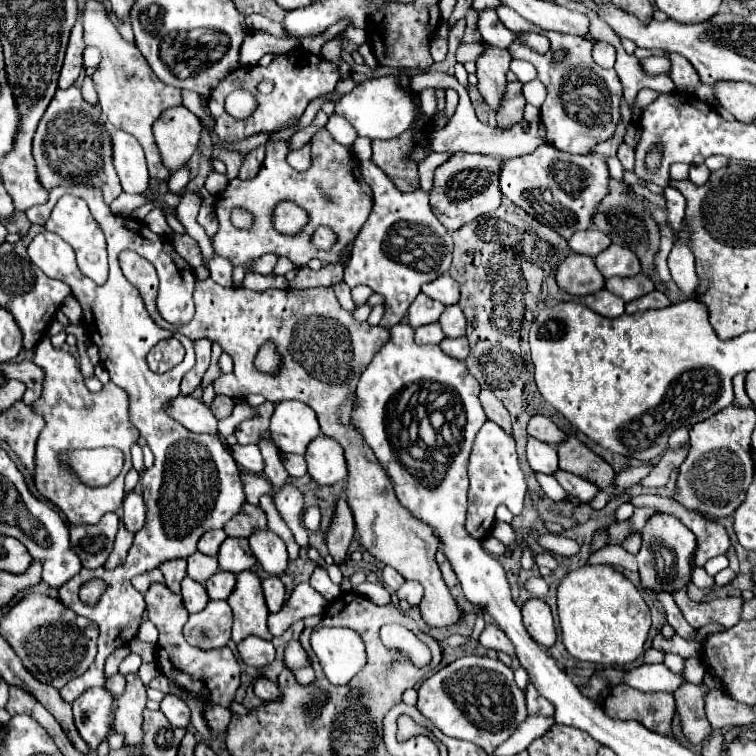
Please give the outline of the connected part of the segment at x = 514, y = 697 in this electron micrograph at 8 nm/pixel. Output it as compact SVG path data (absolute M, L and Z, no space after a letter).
M463 656L441 668L419 686L419 712L431 720L445 736L481 746L491 754L505 742L517 724L527 718L525 694L513 680L513 670L501 660L487 656Z

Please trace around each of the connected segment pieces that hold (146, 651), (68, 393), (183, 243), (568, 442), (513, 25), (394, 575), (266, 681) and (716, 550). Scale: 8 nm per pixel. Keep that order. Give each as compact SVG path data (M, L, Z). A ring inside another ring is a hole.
M133 638L129 648L131 648L131 652L139 654L143 662L153 662L155 660L155 652L157 652L155 644L147 644L147 642L141 642L139 638Z
M43 336L39 340L33 362L45 370L43 394L33 404L33 408L41 412L45 418L45 428L39 434L35 452L35 486L47 500L51 500L63 510L69 524L97 524L103 514L117 512L123 504L125 498L123 478L131 470L129 448L139 438L137 428L129 422L127 394L113 382L103 386L103 390L97 394L89 392L75 358L61 348L53 348L49 336ZM101 446L119 448L125 456L121 474L107 486L93 488L89 484L83 484L75 472L69 472L69 468L65 468L65 464L57 460L57 456L67 450L101 448Z
M175 234L175 236L171 238L171 242L173 242L177 254L179 254L183 260L187 260L187 262L191 264L191 268L197 268L197 266L203 264L199 246L197 246L197 242L195 242L191 236L187 236L187 234L177 236L177 234Z
M573 436L565 438L557 446L557 454L559 454L561 470L573 472L573 474L577 474L585 480L591 480L603 488L601 494L591 502L591 508L601 510L607 504L607 498L611 494L619 494L619 490L611 490L615 470L603 458L599 458L593 450L589 450L583 442L579 442L577 438L573 438Z
M497 8L497 14L501 22L513 30L513 32L525 32L525 30L535 30L541 32L549 38L551 48L547 54L537 54L531 48L515 42L509 48L509 54L519 60L527 60L537 68L537 78L543 82L547 88L547 100L541 106L541 122L547 132L547 142L563 152L569 154L591 154L591 150L613 136L615 126L619 122L619 100L621 100L621 82L617 72L605 70L595 64L591 50L593 44L585 38L579 36L569 36L569 34L559 34L559 32L547 32L513 12L511 8ZM563 50L563 60L553 62L555 52Z
M385 566L385 568L383 568L383 582L385 582L391 590L397 590L405 580L403 580L403 576L399 576L399 572L397 572L395 568Z
M267 676L257 678L257 682L255 682L255 696L259 696L263 702L277 702L277 700L281 700L279 682L275 682L275 680L267 678Z
M643 494L643 496L631 498L631 504L633 506L655 506L655 508L661 508L663 512L667 510L667 514L675 514L689 530L693 530L693 534L697 536L695 566L703 566L709 558L725 554L731 546L729 536L727 536L727 532L721 524L717 524L713 520L707 520L707 518L699 516L697 512L685 510L681 504L675 504L665 496Z

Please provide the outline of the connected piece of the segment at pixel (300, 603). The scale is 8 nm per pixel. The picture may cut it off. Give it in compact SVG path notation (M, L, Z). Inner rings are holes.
M303 582L293 590L287 604L277 614L269 614L269 632L273 636L279 636L287 630L287 626L291 626L301 618L325 614L327 604L329 602L309 582Z

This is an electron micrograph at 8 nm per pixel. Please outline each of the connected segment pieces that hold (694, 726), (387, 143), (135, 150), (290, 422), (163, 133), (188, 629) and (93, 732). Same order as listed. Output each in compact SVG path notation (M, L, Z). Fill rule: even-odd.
M685 682L675 692L677 716L681 720L681 728L683 728L687 742L693 746L703 744L713 732L713 728L705 716L705 710L703 710L705 690L707 690L707 686L693 686L693 684Z
M407 130L393 140L373 140L373 162L393 180L401 192L417 190L417 164L407 160L413 148L415 130Z
M111 130L113 164L127 194L145 194L149 188L149 172L141 144L121 130Z
M299 400L277 402L269 426L273 444L287 454L305 454L307 444L321 432L315 412Z
M185 106L169 108L165 116L161 116L153 124L153 134L161 154L161 162L171 172L177 172L189 162L189 158L197 150L201 120Z
M209 600L209 604L197 612L189 614L183 628L185 640L201 650L221 648L231 640L233 614L225 600Z
M89 688L83 696L73 702L73 720L91 750L109 738L113 726L113 704L115 694L107 688Z

